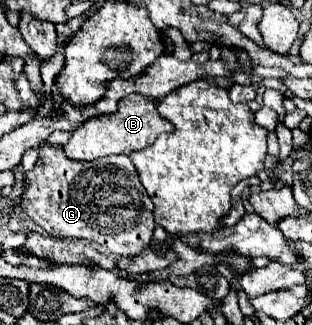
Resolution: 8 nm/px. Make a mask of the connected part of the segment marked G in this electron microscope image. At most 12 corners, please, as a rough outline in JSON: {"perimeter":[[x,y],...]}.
{"perimeter":[[42,144],[24,212],[116,256],[152,242],[154,204],[126,154]]}

